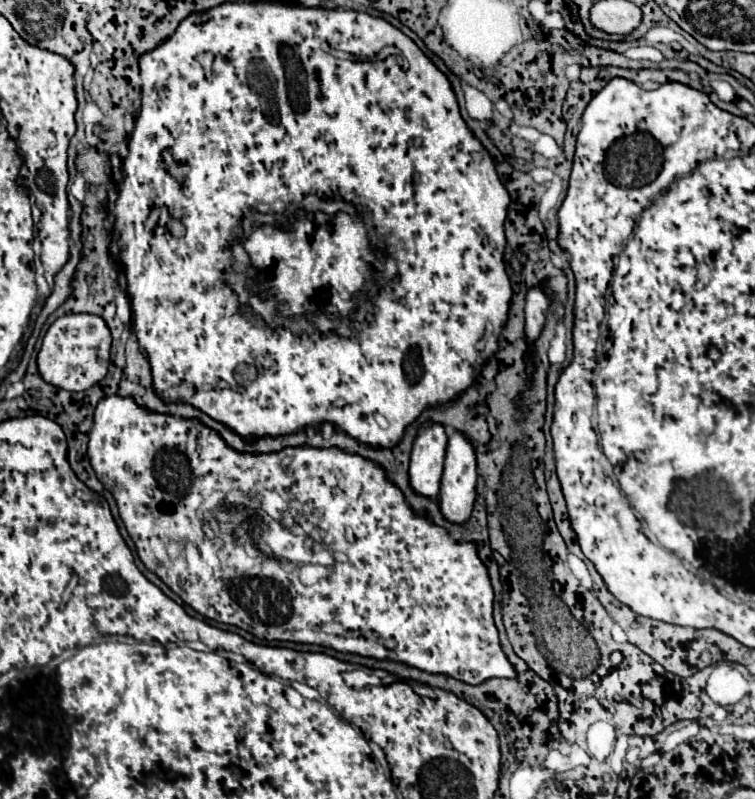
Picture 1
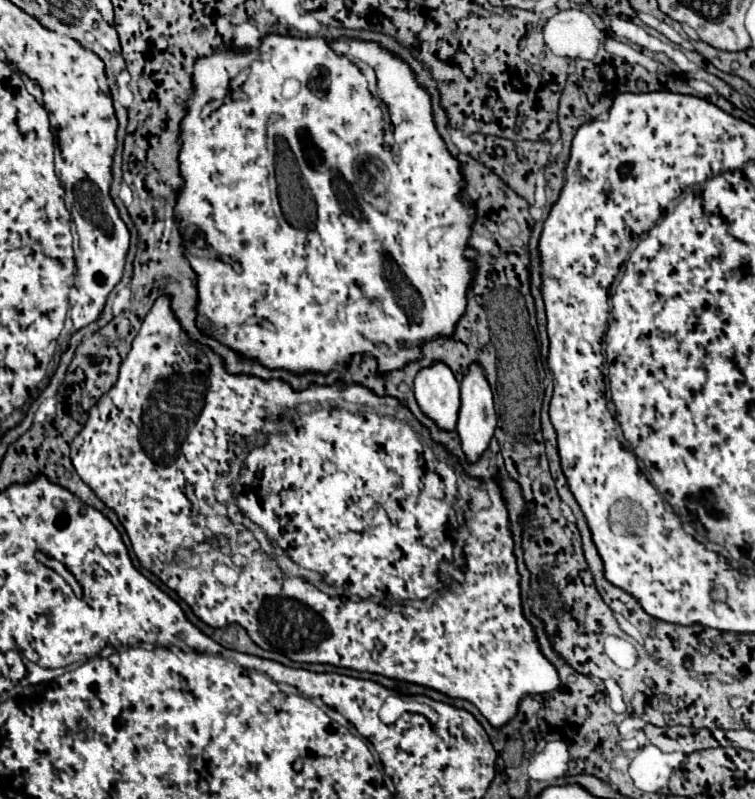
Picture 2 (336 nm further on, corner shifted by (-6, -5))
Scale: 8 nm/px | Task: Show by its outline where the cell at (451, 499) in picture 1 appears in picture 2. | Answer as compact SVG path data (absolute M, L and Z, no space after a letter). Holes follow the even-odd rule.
M472 362L468 366L468 372L464 374L464 378L460 382L460 400L462 400L462 406L460 406L456 430L458 430L460 438L462 438L462 450L464 450L466 458L470 462L476 462L482 456L482 452L488 448L488 442L490 442L490 438L494 434L494 428L496 428L492 388L490 388L490 384L486 380L484 368L478 362Z

